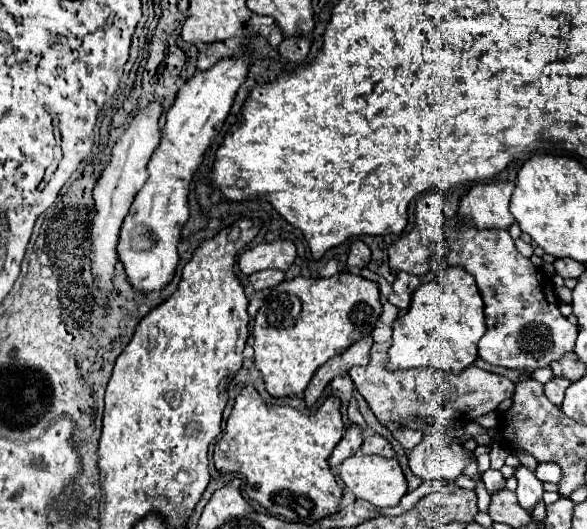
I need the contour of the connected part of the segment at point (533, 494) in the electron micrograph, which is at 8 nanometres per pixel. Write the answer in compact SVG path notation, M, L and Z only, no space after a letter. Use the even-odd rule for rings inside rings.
M518 467L516 479L518 479L516 495L518 495L520 507L530 513L530 511L534 511L538 501L542 501L542 493L544 493L542 481L538 481L536 475L532 471L528 471L526 467Z

